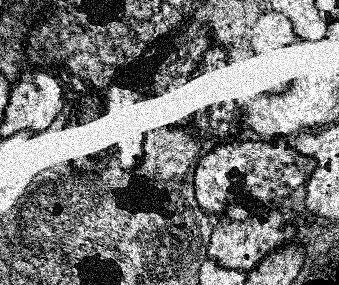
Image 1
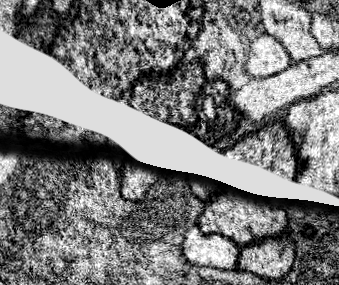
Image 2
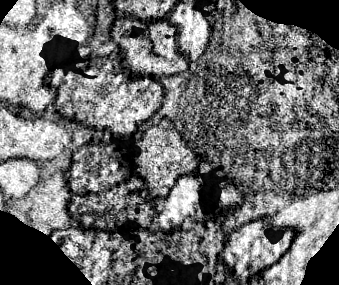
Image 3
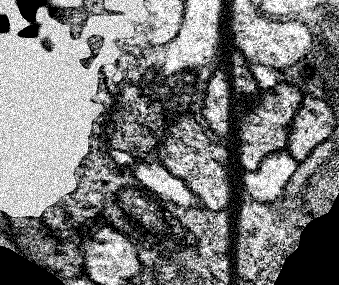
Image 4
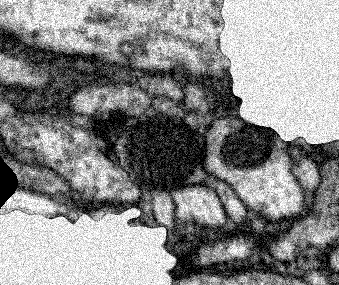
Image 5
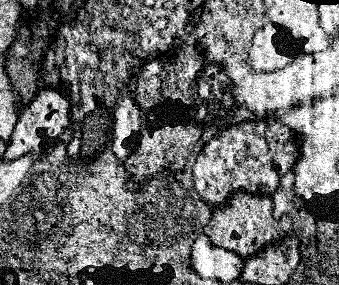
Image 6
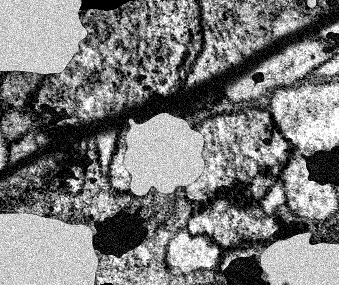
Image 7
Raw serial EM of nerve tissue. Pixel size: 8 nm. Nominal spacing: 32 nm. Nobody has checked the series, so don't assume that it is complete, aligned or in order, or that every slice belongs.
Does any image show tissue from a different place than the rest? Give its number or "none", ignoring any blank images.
5

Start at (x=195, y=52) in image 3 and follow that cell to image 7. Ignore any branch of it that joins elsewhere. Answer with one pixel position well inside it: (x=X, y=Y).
(x=184, y=254)

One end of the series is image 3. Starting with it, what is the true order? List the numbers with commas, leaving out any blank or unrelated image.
3, 1, 6, 2, 4, 7

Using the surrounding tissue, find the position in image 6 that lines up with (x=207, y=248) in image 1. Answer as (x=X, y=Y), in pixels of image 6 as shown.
(x=203, y=224)

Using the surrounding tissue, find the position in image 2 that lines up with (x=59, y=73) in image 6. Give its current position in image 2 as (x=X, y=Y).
(x=43, y=126)

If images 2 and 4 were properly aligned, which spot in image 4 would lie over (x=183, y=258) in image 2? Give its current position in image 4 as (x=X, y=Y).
(x=265, y=199)

